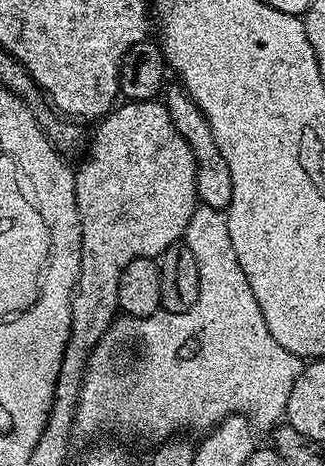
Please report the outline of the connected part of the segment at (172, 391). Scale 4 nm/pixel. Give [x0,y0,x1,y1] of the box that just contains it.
[76,207,305,443]

